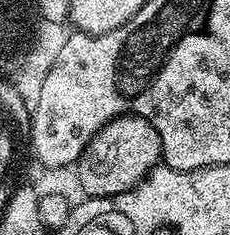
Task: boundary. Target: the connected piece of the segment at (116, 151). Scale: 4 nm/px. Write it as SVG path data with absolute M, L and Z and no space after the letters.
M122 114L100 128L78 157L76 171L86 198L107 198L120 192L128 192L138 182L150 175L150 171L162 162L162 141L144 120L135 114Z

